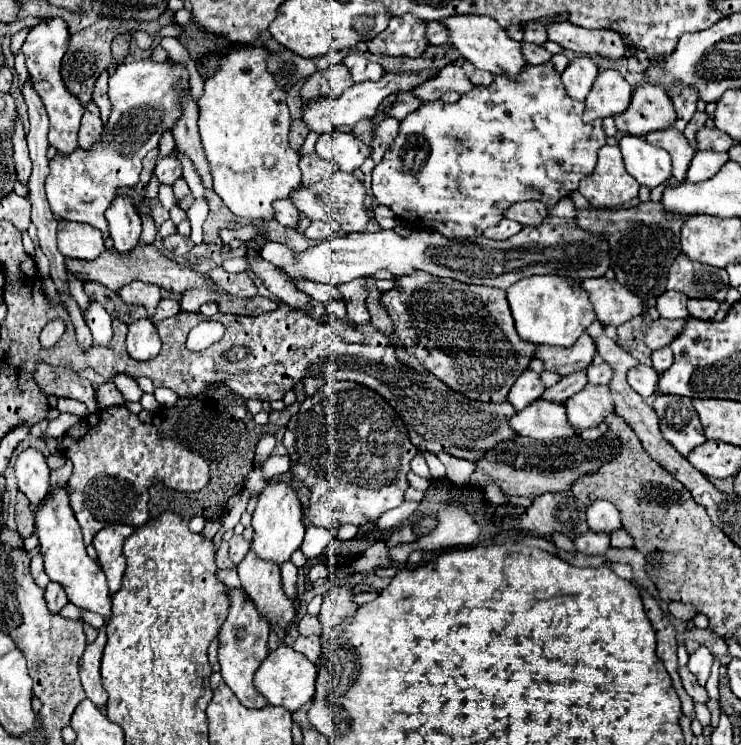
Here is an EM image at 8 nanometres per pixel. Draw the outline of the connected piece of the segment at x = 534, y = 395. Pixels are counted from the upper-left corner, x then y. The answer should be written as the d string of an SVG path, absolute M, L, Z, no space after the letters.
M526 370L526 372L514 382L514 386L510 388L510 392L508 392L508 402L510 402L516 410L526 408L532 400L538 400L544 390L546 390L546 388L542 386L540 376L538 376L536 372L532 372L532 370Z

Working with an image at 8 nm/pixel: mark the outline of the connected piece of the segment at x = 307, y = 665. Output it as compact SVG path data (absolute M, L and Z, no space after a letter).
M282 642L260 664L260 668L254 676L254 686L256 686L258 694L262 694L270 704L284 706L288 712L296 712L314 698L314 680L316 680L316 666L312 662L308 662L302 654L298 654L292 646L286 646Z

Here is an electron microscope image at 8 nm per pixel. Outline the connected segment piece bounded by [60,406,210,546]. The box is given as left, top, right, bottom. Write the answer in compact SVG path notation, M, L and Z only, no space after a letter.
M124 406L104 408L84 416L80 424L60 438L60 450L74 464L68 494L86 546L108 524L146 524L148 488L154 482L168 484L180 492L198 492L210 480L208 464L202 456L174 440L162 440L152 424L142 424Z

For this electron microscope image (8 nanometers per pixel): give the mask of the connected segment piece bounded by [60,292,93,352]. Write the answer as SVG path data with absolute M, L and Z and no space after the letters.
M65 292L60 294L60 298L62 298L62 302L66 306L75 327L78 345L83 351L88 351L93 345L93 337L81 315L78 304L71 295Z

